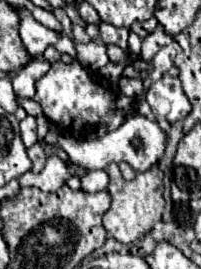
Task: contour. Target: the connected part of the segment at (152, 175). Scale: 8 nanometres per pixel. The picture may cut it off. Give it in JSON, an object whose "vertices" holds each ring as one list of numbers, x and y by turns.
{"vertices":[[108,165,106,173,110,177,108,183,108,193,112,197,110,209,104,213,104,227,110,237,114,237,120,243,132,243,140,237,144,237,156,221,160,221,162,211,164,211,164,185,162,185,162,171,158,167,148,169,146,173,138,173,134,181,124,181,116,165]]}

